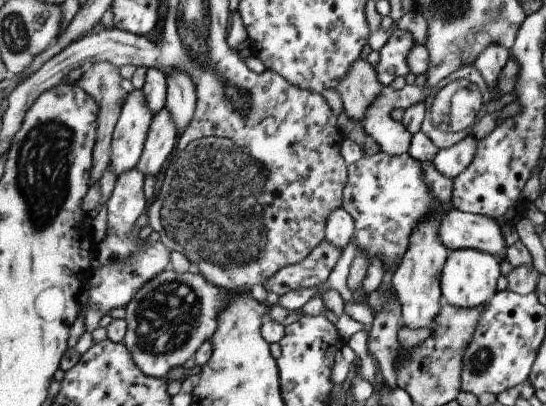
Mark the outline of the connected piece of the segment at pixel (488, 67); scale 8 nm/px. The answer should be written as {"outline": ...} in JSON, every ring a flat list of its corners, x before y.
{"outline":[[489,44,472,65,485,80,488,89,491,91,492,99,502,96,492,93,492,91,496,87,497,78,509,56,510,53,507,48,499,44]]}

